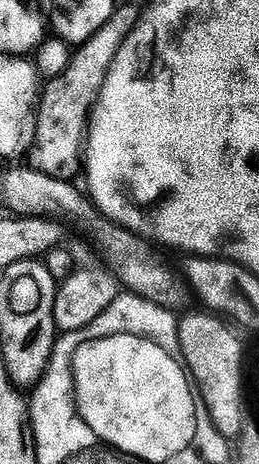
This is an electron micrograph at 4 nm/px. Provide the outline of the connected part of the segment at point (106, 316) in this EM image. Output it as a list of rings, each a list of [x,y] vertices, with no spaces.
[[[127,291],[119,292],[119,297],[114,302],[107,304],[100,316],[92,319],[88,327],[84,327],[75,333],[64,333],[61,336],[65,341],[70,341],[70,345],[86,345],[87,343],[97,343],[97,341],[114,341],[114,337],[134,337],[134,341],[146,341],[146,345],[154,345],[154,349],[162,349],[174,365],[178,365],[178,373],[182,373],[182,381],[190,381],[186,389],[194,389],[190,392],[190,405],[194,405],[194,421],[198,426],[203,426],[206,421],[205,405],[201,395],[190,376],[189,369],[186,368],[186,361],[180,351],[180,339],[178,338],[179,318],[173,312],[164,307],[157,306],[156,303],[149,302],[148,299],[137,297]]]

